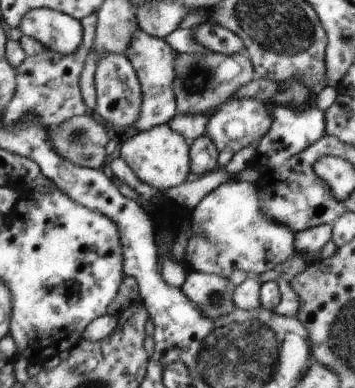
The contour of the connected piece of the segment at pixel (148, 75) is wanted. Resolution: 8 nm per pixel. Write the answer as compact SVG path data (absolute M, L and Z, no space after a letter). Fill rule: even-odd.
M142 29L134 34L126 56L138 73L140 84L144 87L144 93L142 94L140 118L138 118L138 122L134 124L130 133L152 130L156 126L169 123L179 114L177 94L174 92L174 82L176 82L177 74L176 58L178 58L178 54L179 52L176 52L176 48L172 48L166 42L166 39L150 36Z

